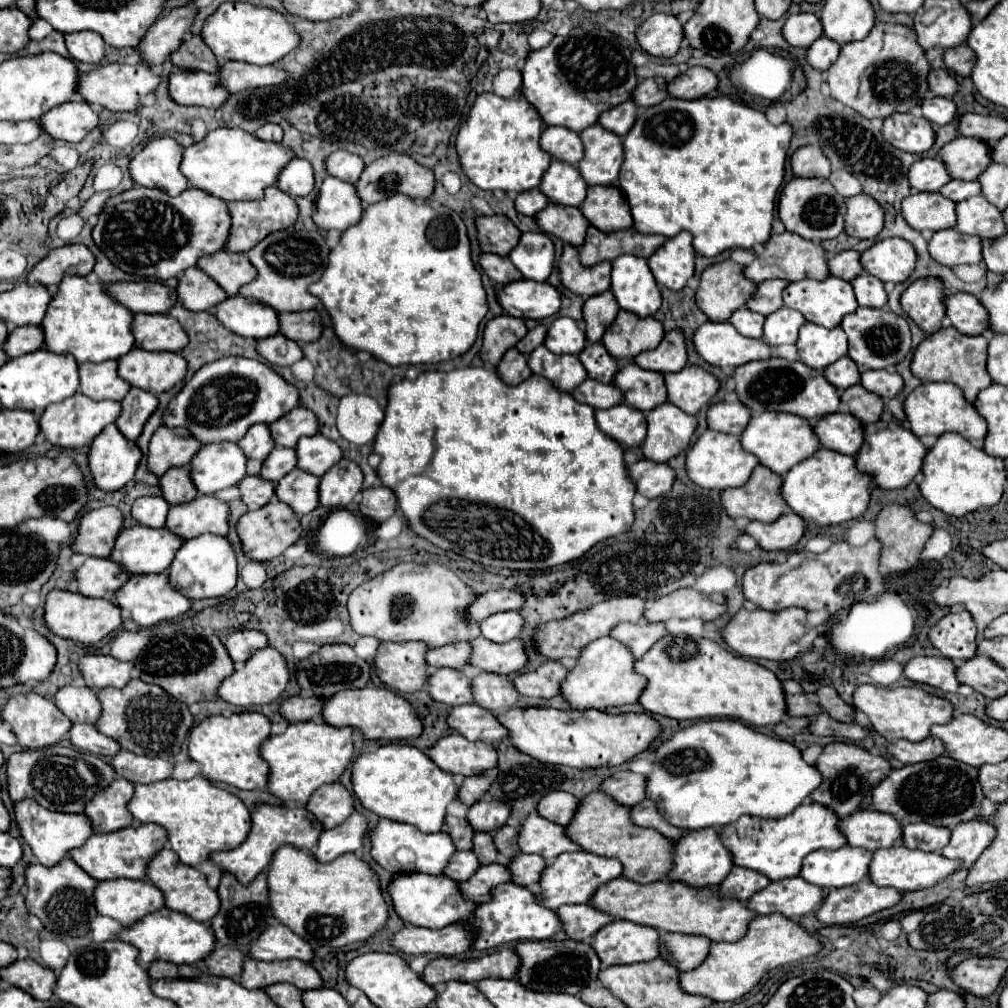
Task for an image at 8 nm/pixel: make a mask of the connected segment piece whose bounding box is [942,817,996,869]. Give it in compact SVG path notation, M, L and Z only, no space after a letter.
M974 817L970 821L962 821L952 829L952 839L948 847L944 847L942 855L948 859L960 859L962 869L968 869L980 853L994 841L996 827L982 817Z

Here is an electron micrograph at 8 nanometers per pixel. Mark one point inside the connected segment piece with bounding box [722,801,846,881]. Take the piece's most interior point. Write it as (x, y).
(775, 847)

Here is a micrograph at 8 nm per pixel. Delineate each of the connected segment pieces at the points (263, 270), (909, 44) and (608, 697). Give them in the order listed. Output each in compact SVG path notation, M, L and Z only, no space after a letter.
M276 231L246 253L250 263L256 267L258 277L252 283L244 285L240 289L240 295L264 303L278 313L314 309L320 301L308 293L308 285L322 277L328 265L326 253L330 253L330 249L326 245L326 239L318 231Z
M876 23L868 37L862 41L846 43L836 63L828 69L830 97L846 107L852 107L866 119L886 117L896 111L910 111L920 103L920 87L922 97L928 93L928 71L930 65L924 57L924 49L916 43L916 35L912 35L910 27Z
M596 639L592 645L584 647L584 653L580 653L576 667L568 673L568 677L562 683L562 695L570 701L572 709L606 709L606 707L618 707L626 703L636 703L646 687L644 675L638 675L634 671L636 657L632 651L620 643L618 639Z

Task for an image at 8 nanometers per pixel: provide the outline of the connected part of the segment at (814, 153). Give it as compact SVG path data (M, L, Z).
M818 145L798 147L790 159L792 171L796 177L828 177L830 163L824 159L824 153Z

